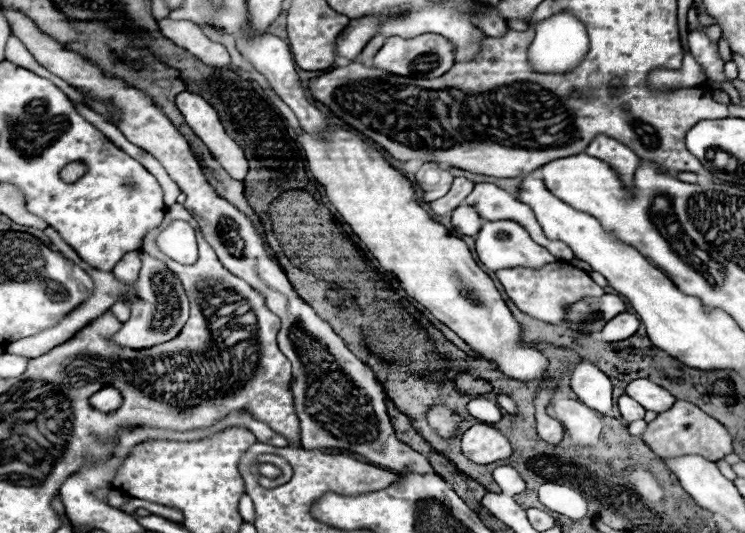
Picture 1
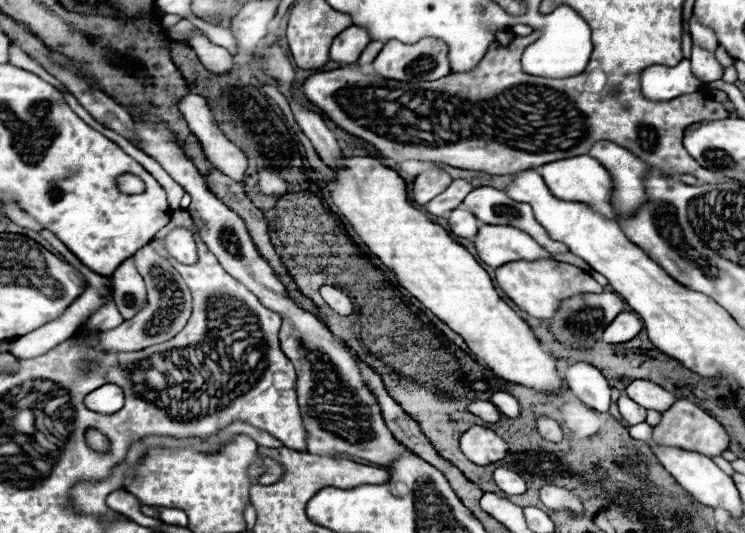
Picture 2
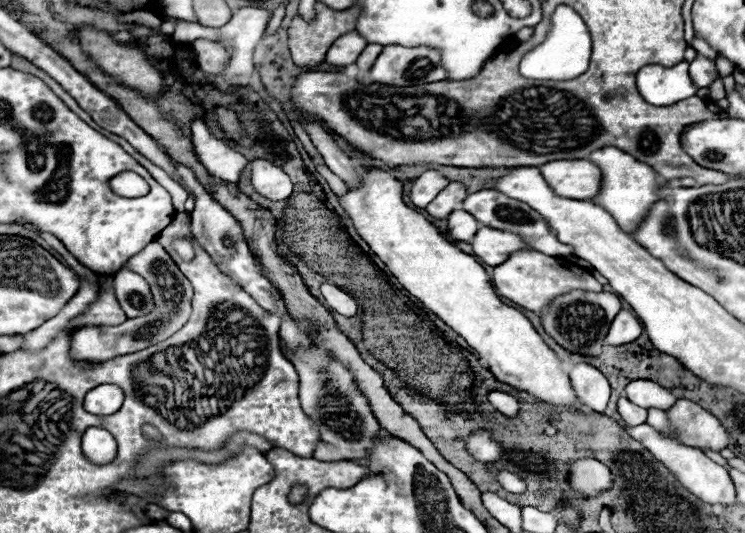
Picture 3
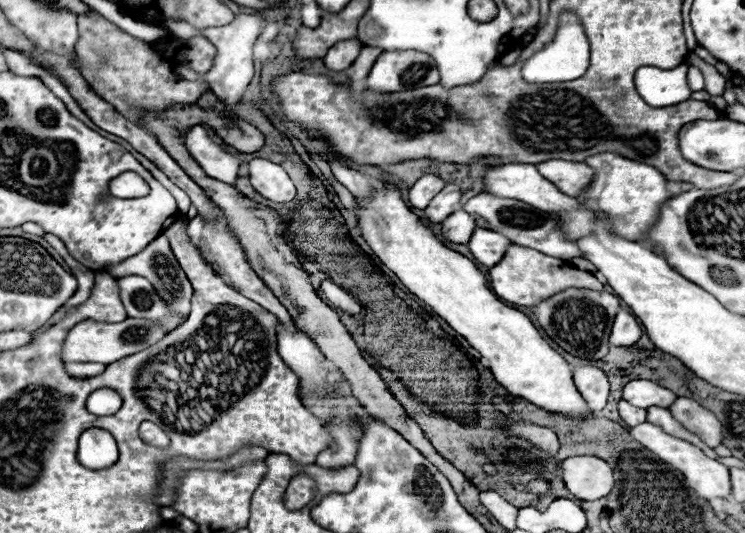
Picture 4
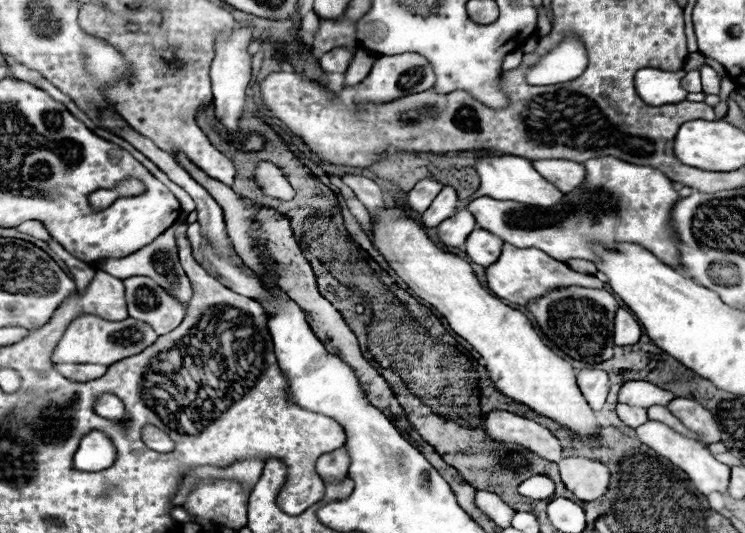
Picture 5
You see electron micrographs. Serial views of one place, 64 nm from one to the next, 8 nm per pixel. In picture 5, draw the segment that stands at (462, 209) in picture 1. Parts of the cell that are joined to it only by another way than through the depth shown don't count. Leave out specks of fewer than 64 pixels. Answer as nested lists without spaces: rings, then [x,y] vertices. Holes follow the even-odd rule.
[[[460,210],[438,226],[438,238],[446,246],[460,248],[464,246],[466,236],[470,236],[472,230],[474,230],[474,216],[468,210]]]

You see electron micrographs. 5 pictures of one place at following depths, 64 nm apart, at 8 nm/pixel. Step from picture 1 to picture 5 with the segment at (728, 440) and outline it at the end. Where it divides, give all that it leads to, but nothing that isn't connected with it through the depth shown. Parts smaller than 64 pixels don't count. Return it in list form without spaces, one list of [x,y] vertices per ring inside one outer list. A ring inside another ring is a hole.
[[[674,398],[668,408],[686,428],[696,432],[704,444],[714,444],[720,440],[720,428],[714,416],[706,412],[706,408],[702,408],[696,400]]]

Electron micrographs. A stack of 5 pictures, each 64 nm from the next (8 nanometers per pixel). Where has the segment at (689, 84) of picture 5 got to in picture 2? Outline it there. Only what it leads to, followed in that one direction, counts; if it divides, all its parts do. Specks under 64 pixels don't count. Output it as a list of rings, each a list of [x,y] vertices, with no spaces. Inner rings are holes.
[[[692,44],[692,72],[706,84],[706,82],[714,82],[722,78],[722,64],[716,60],[714,52],[700,48],[698,44]]]

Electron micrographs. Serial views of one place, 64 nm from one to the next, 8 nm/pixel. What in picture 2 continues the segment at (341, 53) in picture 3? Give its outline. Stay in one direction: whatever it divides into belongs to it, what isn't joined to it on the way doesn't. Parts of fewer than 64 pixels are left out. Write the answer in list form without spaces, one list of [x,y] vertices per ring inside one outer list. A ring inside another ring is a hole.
[[[352,24],[350,28],[346,28],[342,34],[338,34],[332,42],[330,48],[330,60],[332,62],[346,62],[346,64],[354,64],[358,62],[358,56],[362,54],[362,50],[366,48],[366,44],[370,42],[370,36],[364,28]]]

